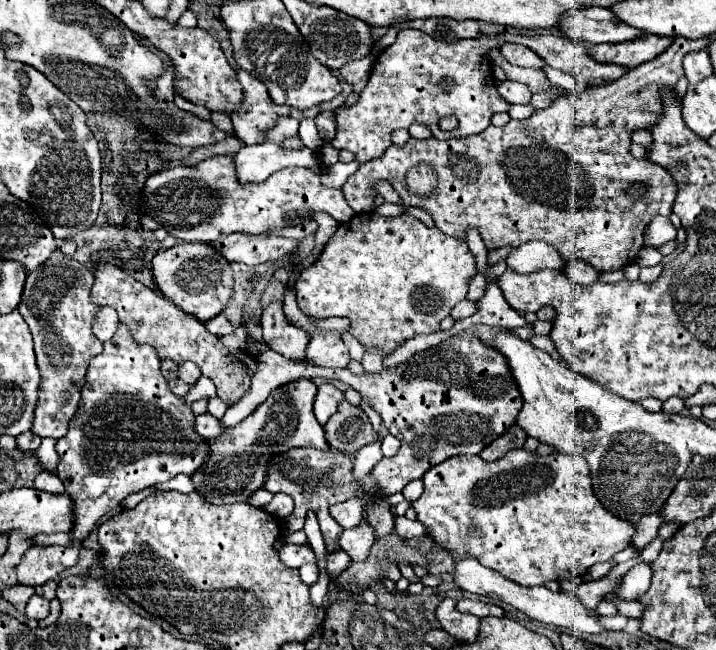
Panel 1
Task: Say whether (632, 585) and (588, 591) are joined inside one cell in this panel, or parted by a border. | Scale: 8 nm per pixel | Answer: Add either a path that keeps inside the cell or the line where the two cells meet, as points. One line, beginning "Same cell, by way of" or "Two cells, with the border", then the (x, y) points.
Two cells, with the border (613, 594), (613, 592), (616, 589), (619, 589), (619, 586), (621, 586), (625, 574), (632, 568)

